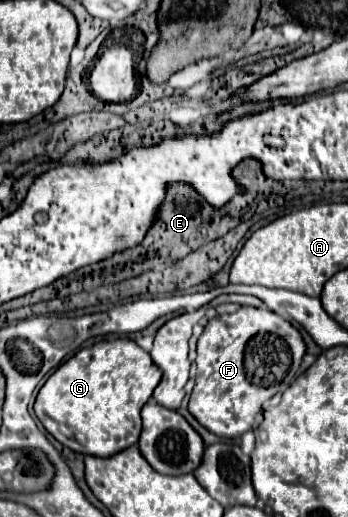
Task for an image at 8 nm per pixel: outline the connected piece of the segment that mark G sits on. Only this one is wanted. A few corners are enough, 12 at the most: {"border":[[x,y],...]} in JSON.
{"border":[[129,338],[81,348],[35,400],[67,448],[137,444],[161,370]]}

